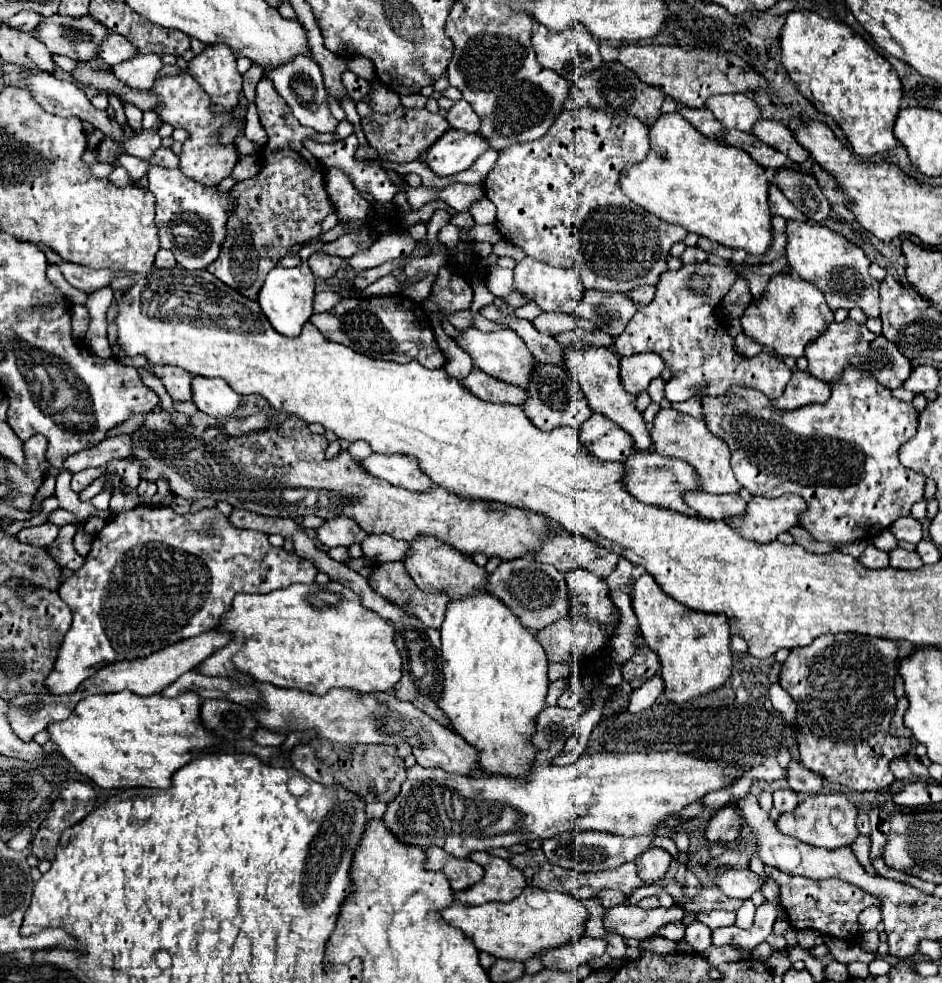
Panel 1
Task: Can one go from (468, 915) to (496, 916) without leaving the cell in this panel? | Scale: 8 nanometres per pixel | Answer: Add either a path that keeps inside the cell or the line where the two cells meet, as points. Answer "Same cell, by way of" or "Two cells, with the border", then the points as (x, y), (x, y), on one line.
Same cell, by way of (484, 909)

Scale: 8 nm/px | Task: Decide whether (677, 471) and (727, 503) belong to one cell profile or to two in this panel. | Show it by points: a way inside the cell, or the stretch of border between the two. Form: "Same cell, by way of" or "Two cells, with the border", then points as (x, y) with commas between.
Two cells, with the border (694, 511), (690, 506), (687, 506), (687, 504), (685, 504), (682, 495), (686, 491), (700, 489)

